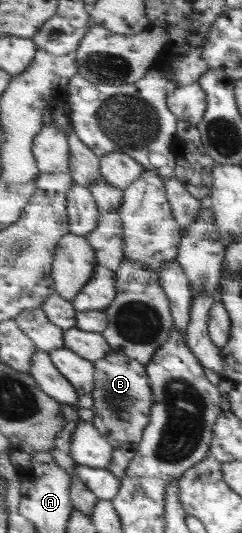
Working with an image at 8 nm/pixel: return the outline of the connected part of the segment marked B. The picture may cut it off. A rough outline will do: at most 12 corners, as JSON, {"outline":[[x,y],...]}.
{"outline":[[124,352],[97,363],[93,423],[123,482],[152,422],[147,365]]}

